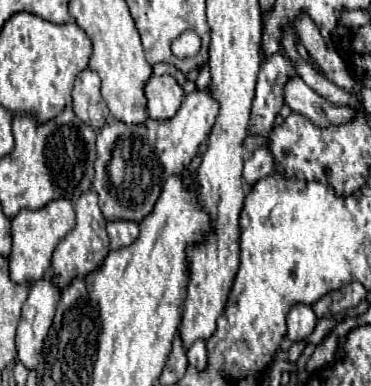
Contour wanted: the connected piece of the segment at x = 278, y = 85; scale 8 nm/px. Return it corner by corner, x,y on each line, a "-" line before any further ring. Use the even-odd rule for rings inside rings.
275,54
263,62
255,88
249,134
267,136
271,132
275,116
283,108
283,86
293,76
297,76
295,62
287,54

